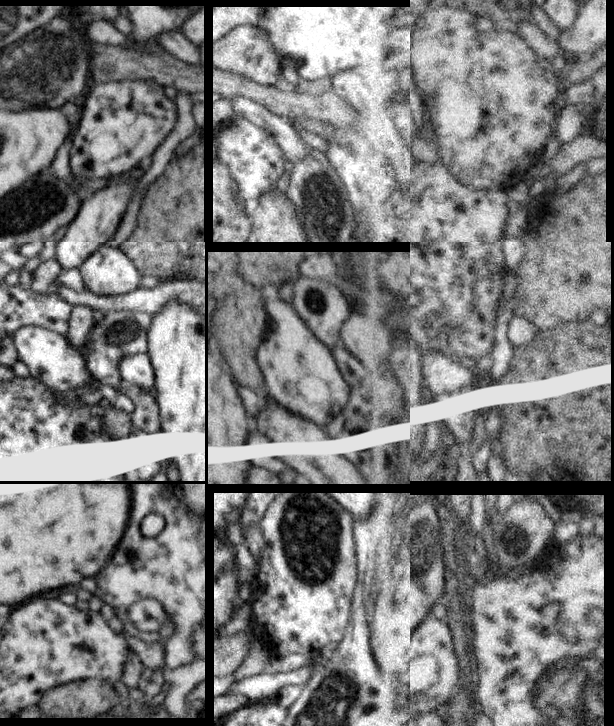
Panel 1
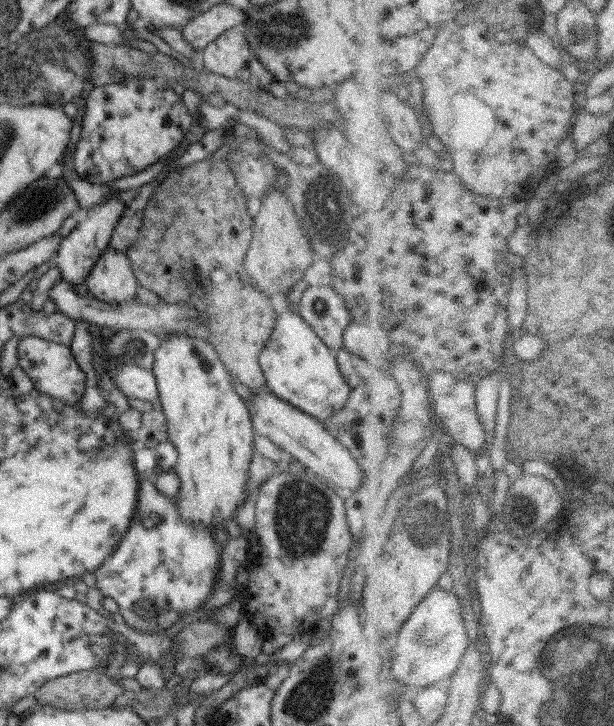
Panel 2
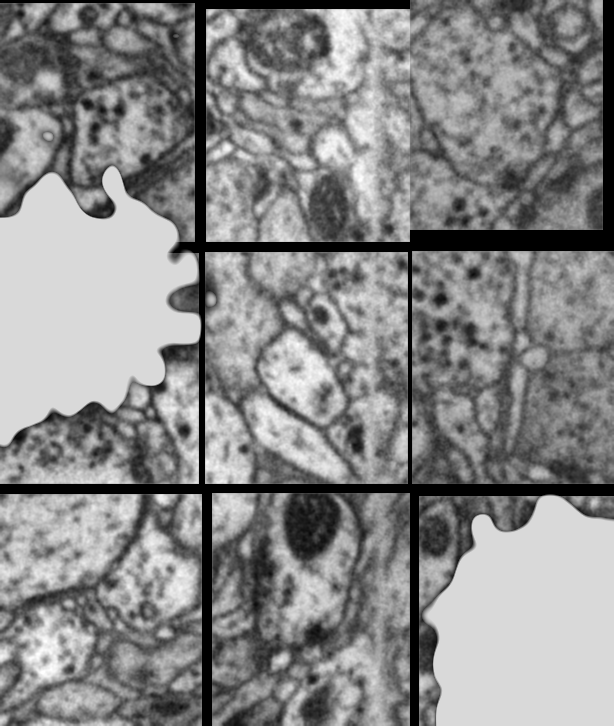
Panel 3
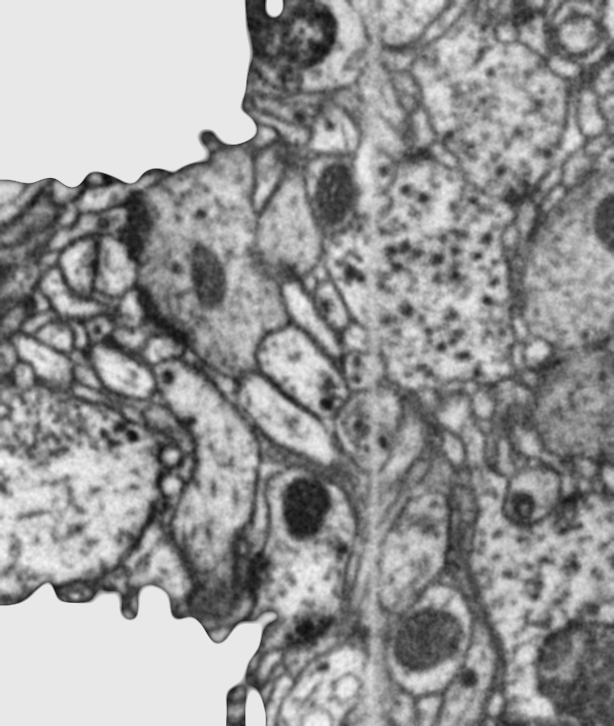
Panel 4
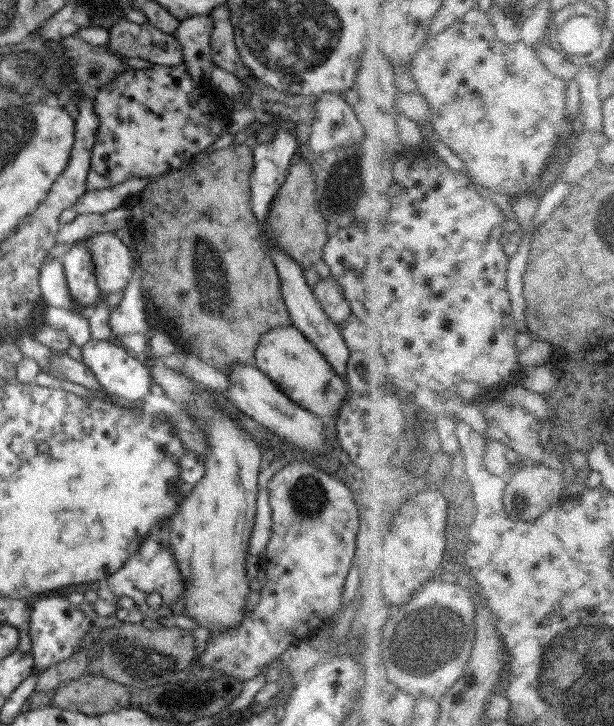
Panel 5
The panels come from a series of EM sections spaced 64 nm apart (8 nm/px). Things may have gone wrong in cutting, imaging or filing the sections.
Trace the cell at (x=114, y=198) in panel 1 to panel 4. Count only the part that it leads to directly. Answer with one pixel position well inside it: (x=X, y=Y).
(x=78, y=262)

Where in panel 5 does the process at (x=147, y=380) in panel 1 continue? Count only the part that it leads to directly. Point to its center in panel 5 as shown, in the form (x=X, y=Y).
(x=119, y=374)

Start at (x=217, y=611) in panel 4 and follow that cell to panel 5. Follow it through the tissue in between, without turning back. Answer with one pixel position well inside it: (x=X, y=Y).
(x=211, y=533)

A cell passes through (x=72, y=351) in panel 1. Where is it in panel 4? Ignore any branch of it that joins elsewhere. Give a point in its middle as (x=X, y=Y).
(x=54, y=369)

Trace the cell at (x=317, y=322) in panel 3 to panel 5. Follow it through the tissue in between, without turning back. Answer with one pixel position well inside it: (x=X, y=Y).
(x=329, y=294)

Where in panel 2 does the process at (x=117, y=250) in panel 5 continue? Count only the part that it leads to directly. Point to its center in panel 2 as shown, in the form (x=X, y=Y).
(x=112, y=280)

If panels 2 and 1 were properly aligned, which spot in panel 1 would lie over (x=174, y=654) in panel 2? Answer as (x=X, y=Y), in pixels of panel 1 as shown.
(x=177, y=659)

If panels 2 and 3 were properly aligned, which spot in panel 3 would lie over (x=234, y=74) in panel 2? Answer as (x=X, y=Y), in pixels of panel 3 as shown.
(x=235, y=82)

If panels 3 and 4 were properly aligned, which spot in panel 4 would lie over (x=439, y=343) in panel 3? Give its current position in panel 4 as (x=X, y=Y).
(x=437, y=335)

